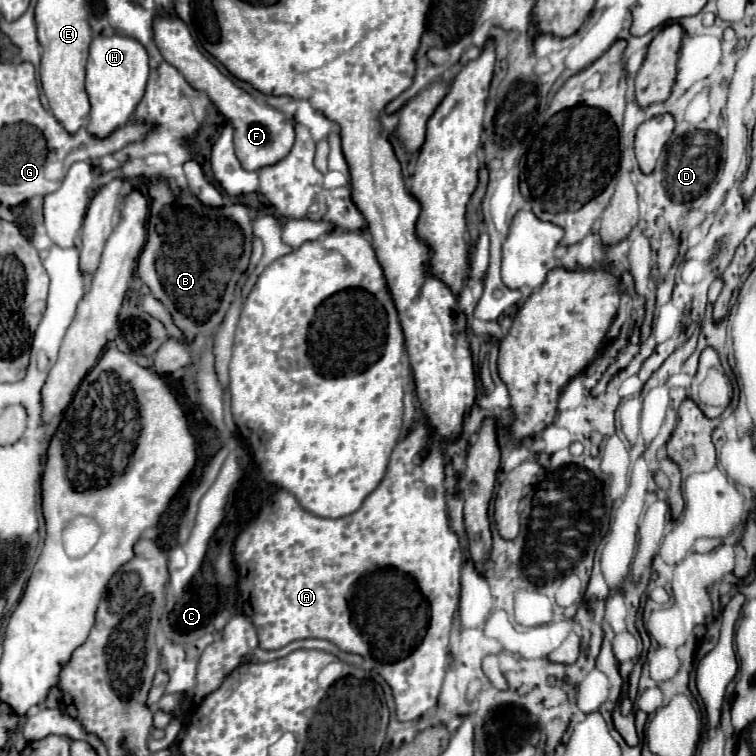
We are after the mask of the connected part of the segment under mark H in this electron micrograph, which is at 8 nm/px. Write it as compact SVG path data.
M114 32L112 36L98 34L90 44L90 56L86 64L86 92L90 98L90 122L88 130L106 138L114 128L124 126L134 112L148 80L148 54L132 36Z

